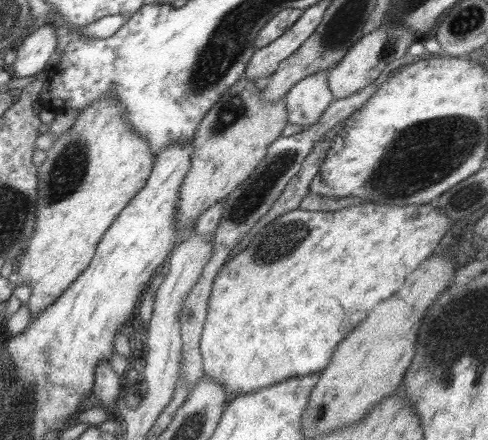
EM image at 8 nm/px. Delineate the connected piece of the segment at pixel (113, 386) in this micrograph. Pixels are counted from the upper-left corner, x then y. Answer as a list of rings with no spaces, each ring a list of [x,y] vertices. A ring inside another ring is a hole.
[[[107,360],[97,362],[93,376],[91,397],[99,404],[103,404],[104,409],[109,406],[114,408],[115,400],[119,398],[119,390],[121,390],[122,382],[119,381],[121,376],[112,370]]]

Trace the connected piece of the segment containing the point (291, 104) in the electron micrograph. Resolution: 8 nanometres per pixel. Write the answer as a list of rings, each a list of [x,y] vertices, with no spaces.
[[[315,72],[301,78],[284,96],[289,124],[306,129],[319,120],[323,110],[335,98],[327,86],[325,72]]]

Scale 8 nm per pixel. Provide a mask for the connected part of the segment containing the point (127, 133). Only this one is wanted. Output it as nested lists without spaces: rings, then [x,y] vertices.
[[[99,96],[95,102],[79,110],[71,128],[54,140],[46,154],[45,161],[37,168],[35,227],[25,251],[15,264],[19,279],[17,284],[28,285],[31,289],[26,302],[30,315],[45,310],[87,267],[107,227],[145,185],[155,156],[149,153],[146,141],[125,124],[123,112],[115,106],[115,100],[105,96]]]

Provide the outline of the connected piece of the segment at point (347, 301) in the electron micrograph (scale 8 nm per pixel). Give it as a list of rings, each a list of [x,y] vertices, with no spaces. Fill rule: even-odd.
[[[356,201],[353,206],[334,212],[310,212],[295,209],[277,216],[277,219],[269,222],[259,233],[253,235],[253,239],[243,250],[237,252],[231,261],[223,264],[214,277],[199,341],[199,352],[205,376],[217,384],[222,384],[228,394],[239,396],[239,394],[247,394],[255,388],[265,388],[269,384],[277,384],[277,382],[293,376],[307,376],[307,374],[320,372],[331,359],[333,351],[343,337],[349,334],[361,320],[365,320],[365,310],[369,312],[371,308],[375,308],[375,304],[379,304],[381,300],[385,300],[393,292],[397,292],[403,286],[405,276],[409,272],[413,272],[427,258],[427,254],[433,252],[433,248],[437,246],[437,242],[441,240],[441,236],[445,234],[445,230],[449,226],[451,226],[451,222],[447,220],[447,216],[439,214],[431,206],[391,206],[389,204],[379,206],[379,204],[371,204],[368,201]]]

